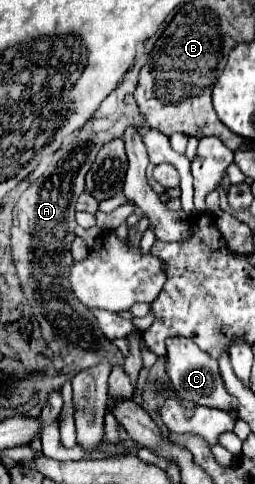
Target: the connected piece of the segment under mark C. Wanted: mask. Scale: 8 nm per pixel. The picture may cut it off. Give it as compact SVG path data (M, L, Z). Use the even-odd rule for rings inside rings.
M177 336L177 338L167 338L167 374L171 378L171 384L175 392L201 406L217 408L223 412L235 412L237 410L237 398L233 394L225 392L225 384L221 382L221 372L217 366L217 360L205 354L197 344L193 344L189 338Z

